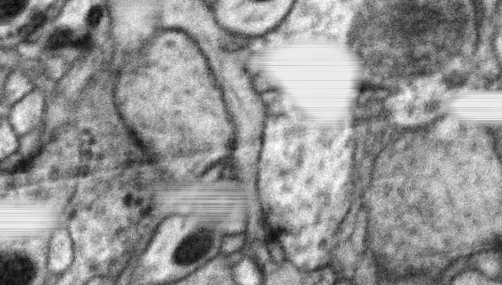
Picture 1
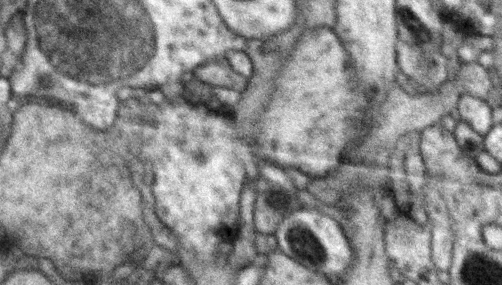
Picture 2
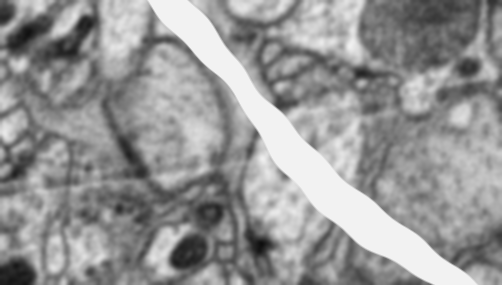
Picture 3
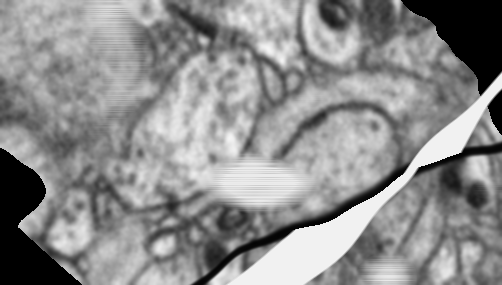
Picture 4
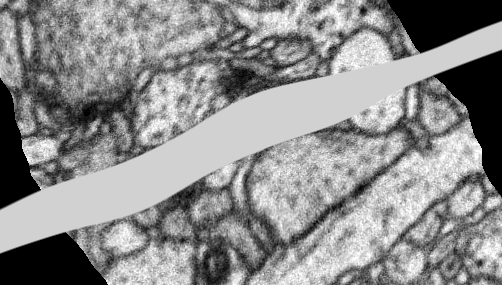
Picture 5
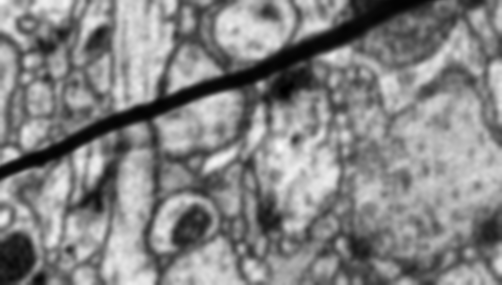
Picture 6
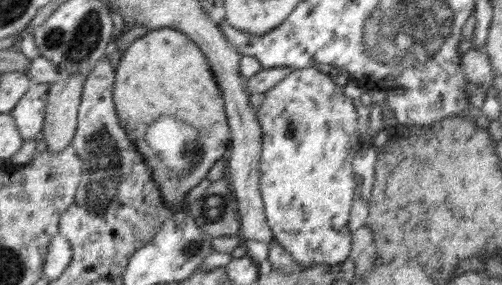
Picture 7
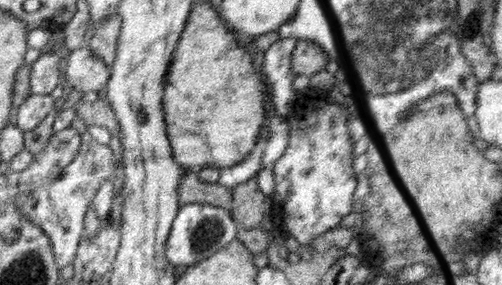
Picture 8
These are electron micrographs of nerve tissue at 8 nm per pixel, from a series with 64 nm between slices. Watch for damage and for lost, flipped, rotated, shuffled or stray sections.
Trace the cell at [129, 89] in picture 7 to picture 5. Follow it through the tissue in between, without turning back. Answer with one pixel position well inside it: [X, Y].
[304, 168]

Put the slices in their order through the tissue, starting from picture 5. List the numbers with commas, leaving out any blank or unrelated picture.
5, 8, 6, 2, 3, 1, 4, 7

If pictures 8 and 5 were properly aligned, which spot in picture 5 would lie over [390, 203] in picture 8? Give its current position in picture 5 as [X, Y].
[119, 62]

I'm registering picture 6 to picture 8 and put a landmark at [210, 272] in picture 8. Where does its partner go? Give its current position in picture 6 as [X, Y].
[197, 262]

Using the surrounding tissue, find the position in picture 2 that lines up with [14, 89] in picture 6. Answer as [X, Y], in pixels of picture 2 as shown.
[494, 70]

